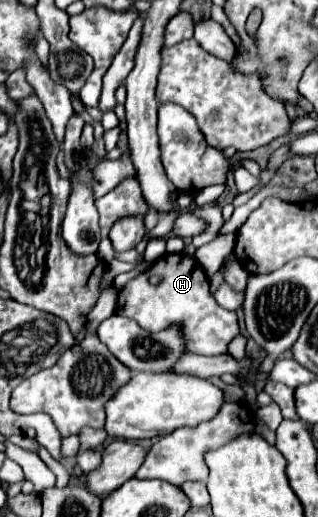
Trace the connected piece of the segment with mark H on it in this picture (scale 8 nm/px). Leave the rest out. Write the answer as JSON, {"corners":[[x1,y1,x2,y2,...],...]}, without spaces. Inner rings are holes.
{"corners":[[168,253,152,263,148,271,130,279,118,293,116,313,134,319,146,331,162,331,170,325,178,325,182,329,182,337,186,337,186,351,194,355,228,353,228,343,240,335,236,313,216,303,210,293,210,281,204,267,194,255,186,253],[152,275,162,275,162,283,152,285,148,281]]}

